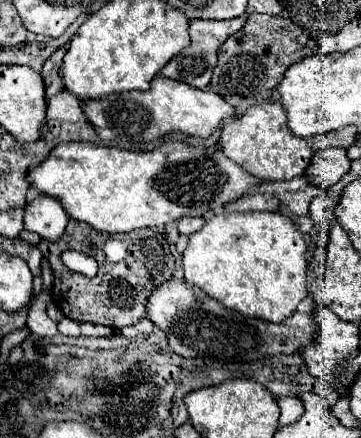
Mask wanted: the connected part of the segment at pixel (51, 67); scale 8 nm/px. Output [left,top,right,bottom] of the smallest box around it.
[42,45,66,97]

